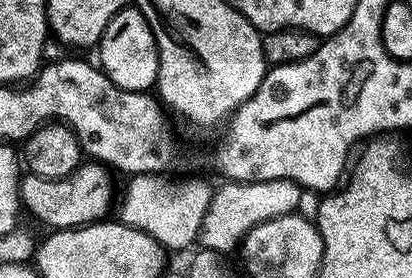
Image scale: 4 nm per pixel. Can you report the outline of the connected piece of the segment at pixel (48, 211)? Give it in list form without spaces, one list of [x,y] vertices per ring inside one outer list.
[[[84,163],[79,166],[72,177],[66,177],[60,181],[50,181],[44,177],[27,175],[21,181],[21,205],[27,209],[43,225],[48,225],[48,230],[62,231],[65,229],[84,229],[87,225],[98,225],[106,222],[111,213],[111,204],[115,201],[115,189],[111,186],[112,174],[108,166],[100,163]]]

